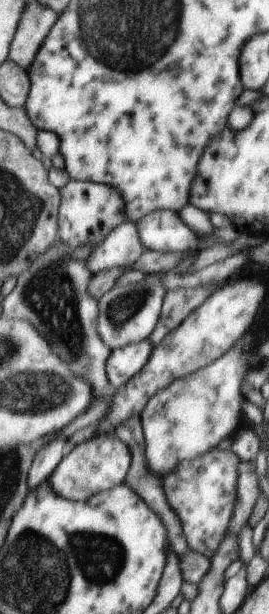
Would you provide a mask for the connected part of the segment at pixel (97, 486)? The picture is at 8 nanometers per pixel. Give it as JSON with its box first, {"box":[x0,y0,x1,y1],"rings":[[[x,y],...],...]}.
{"box":[49,435,132,501],"rings":[[[95,435],[77,445],[49,478],[54,491],[70,501],[88,501],[99,492],[123,485],[132,468],[132,449],[118,436]]]}

